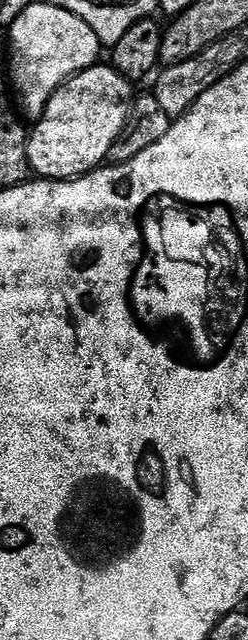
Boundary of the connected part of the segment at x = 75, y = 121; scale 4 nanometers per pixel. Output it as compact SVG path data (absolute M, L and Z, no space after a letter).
M95 65L87 71L73 75L66 84L48 101L44 113L29 128L26 152L30 170L35 176L44 179L78 179L89 171L96 171L110 158L110 150L122 136L124 125L130 116L130 108L136 98L131 80L120 74L112 65Z

